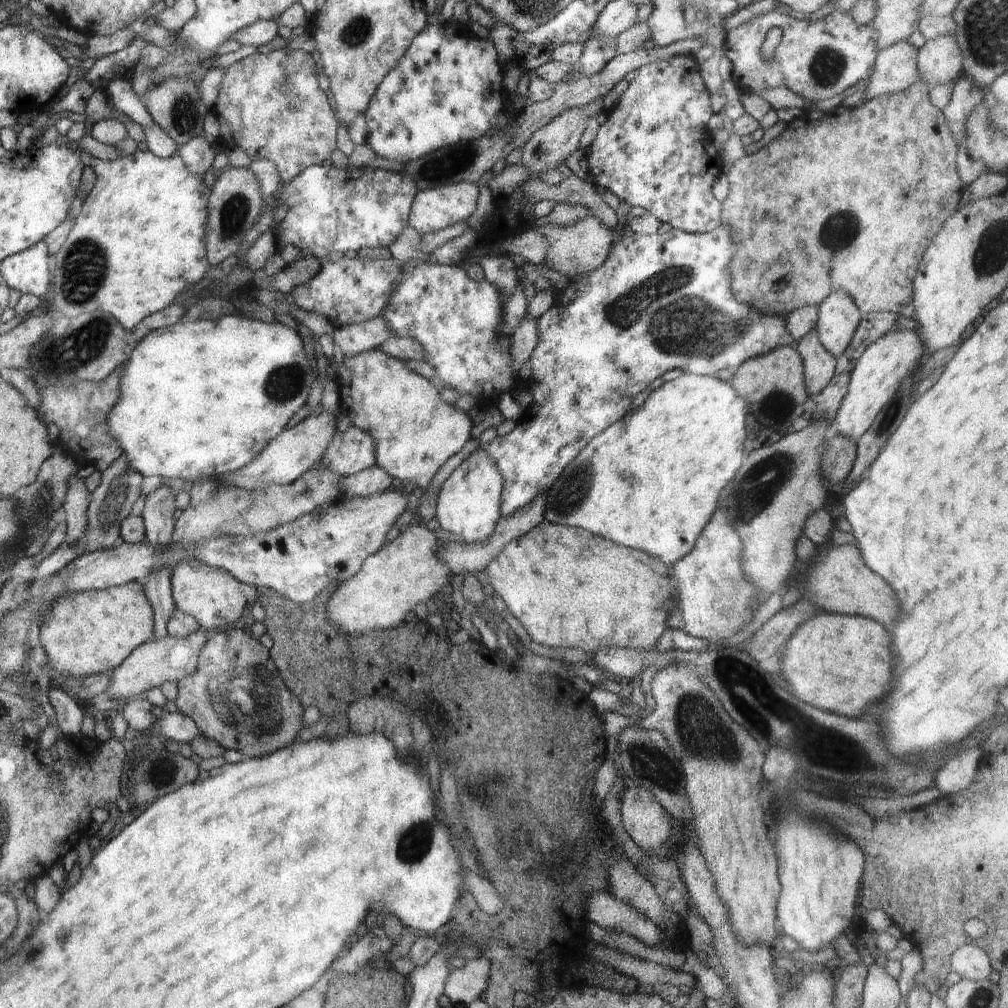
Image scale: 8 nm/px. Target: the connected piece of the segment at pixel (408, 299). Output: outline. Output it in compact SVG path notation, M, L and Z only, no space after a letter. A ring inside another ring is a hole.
M433 259L430 260L410 260L410 262L404 262L402 264L402 278L400 282L396 282L390 298L388 298L388 304L382 312L382 318L386 322L386 328L392 330L392 336L396 338L412 338L416 340L422 348L424 348L424 356L426 362L435 368L435 373L439 380L442 380L446 386L459 390L463 395L472 394L475 398L482 400L483 396L490 396L492 400L498 402L500 395L503 392L510 392L511 386L518 378L516 371L513 370L512 359L510 358L510 343L511 336L502 336L502 314L504 312L504 306L502 306L502 290L498 290L492 286L492 282L488 282L486 278L484 280L476 282L472 278L468 277L465 268L456 266L447 266L446 264L438 264Z

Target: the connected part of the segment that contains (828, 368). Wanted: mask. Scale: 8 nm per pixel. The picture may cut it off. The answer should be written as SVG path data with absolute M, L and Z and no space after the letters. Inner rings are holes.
M816 329L808 332L794 346L803 360L808 396L819 393L832 380L837 358L832 356L828 350L824 350L824 346L818 340Z

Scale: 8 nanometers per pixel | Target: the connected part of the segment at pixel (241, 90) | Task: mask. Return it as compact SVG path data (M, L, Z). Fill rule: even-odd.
M278 47L272 54L257 52L242 58L224 70L218 99L213 108L220 123L220 136L224 144L231 148L242 148L252 161L264 159L272 162L282 183L288 183L302 170L330 159L337 148L340 124L331 108L328 93L320 89L314 55L303 50Z

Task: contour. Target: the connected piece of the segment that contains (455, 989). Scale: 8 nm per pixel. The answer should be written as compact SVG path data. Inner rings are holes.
M482 956L468 959L462 968L452 968L445 982L443 994L452 1004L466 1005L481 998L490 977L490 960Z

